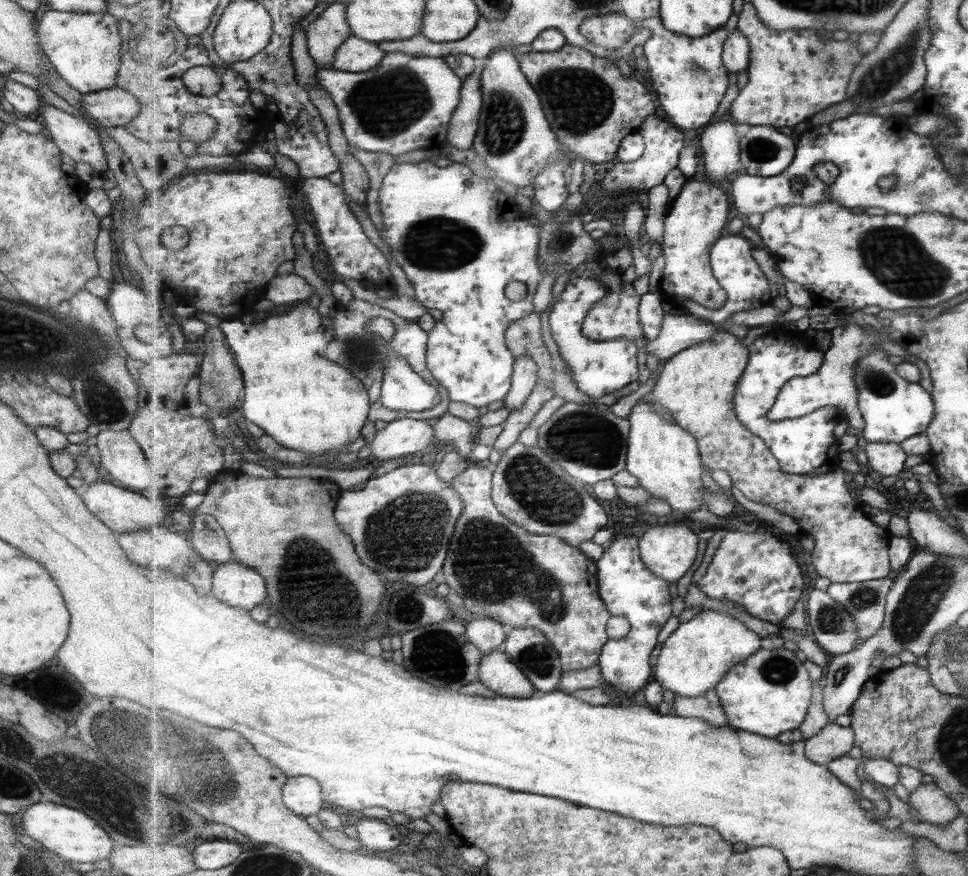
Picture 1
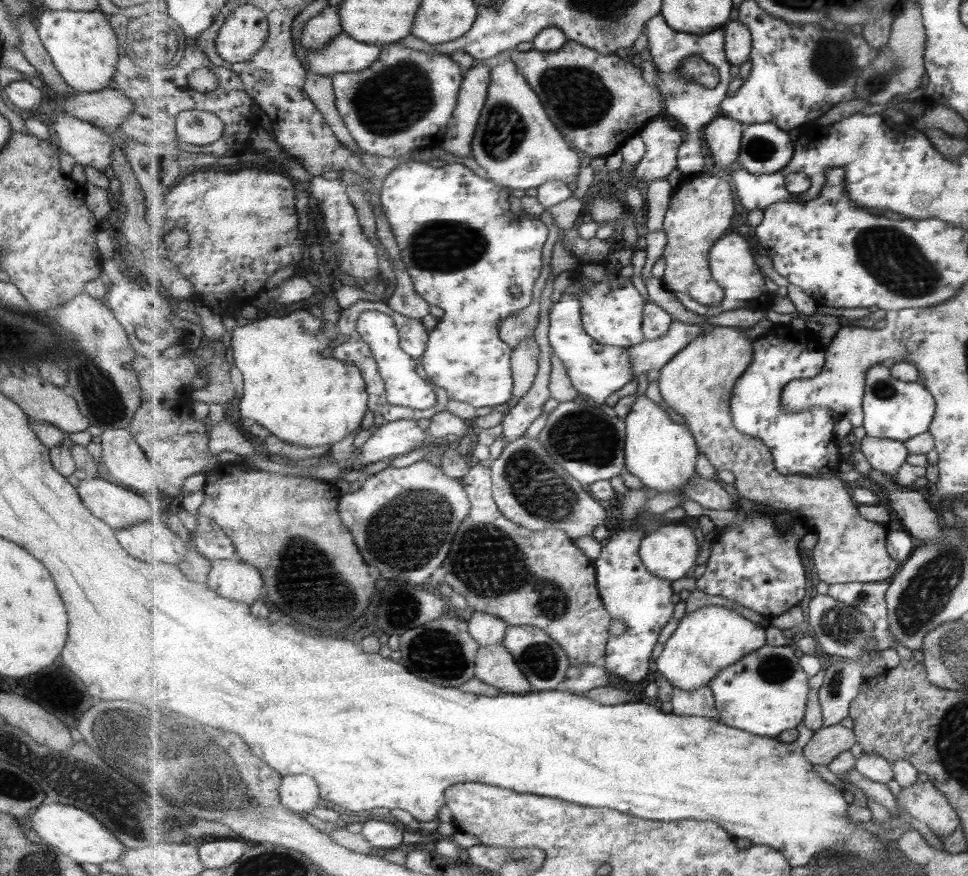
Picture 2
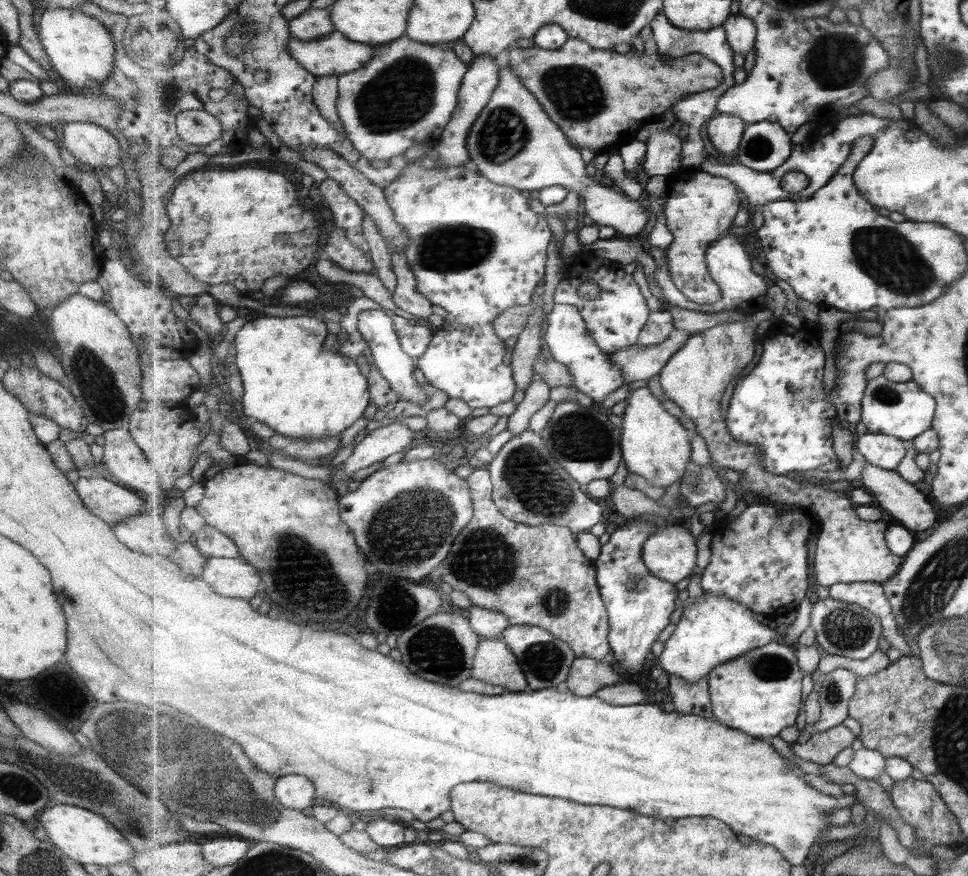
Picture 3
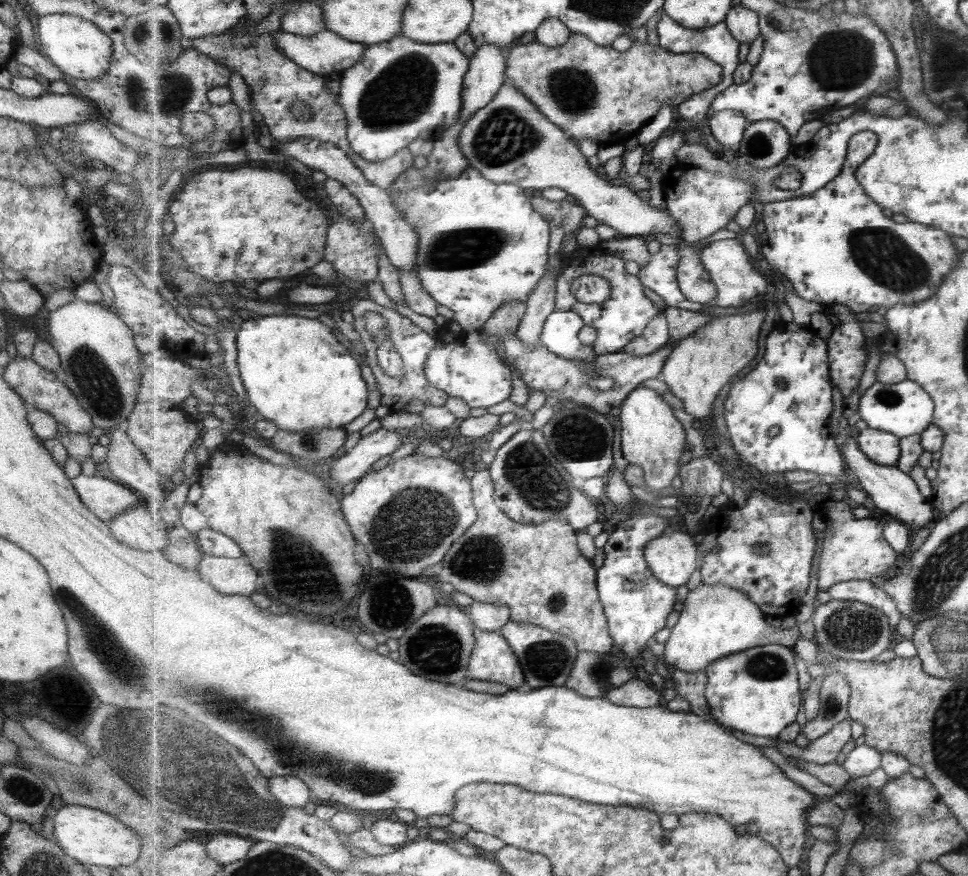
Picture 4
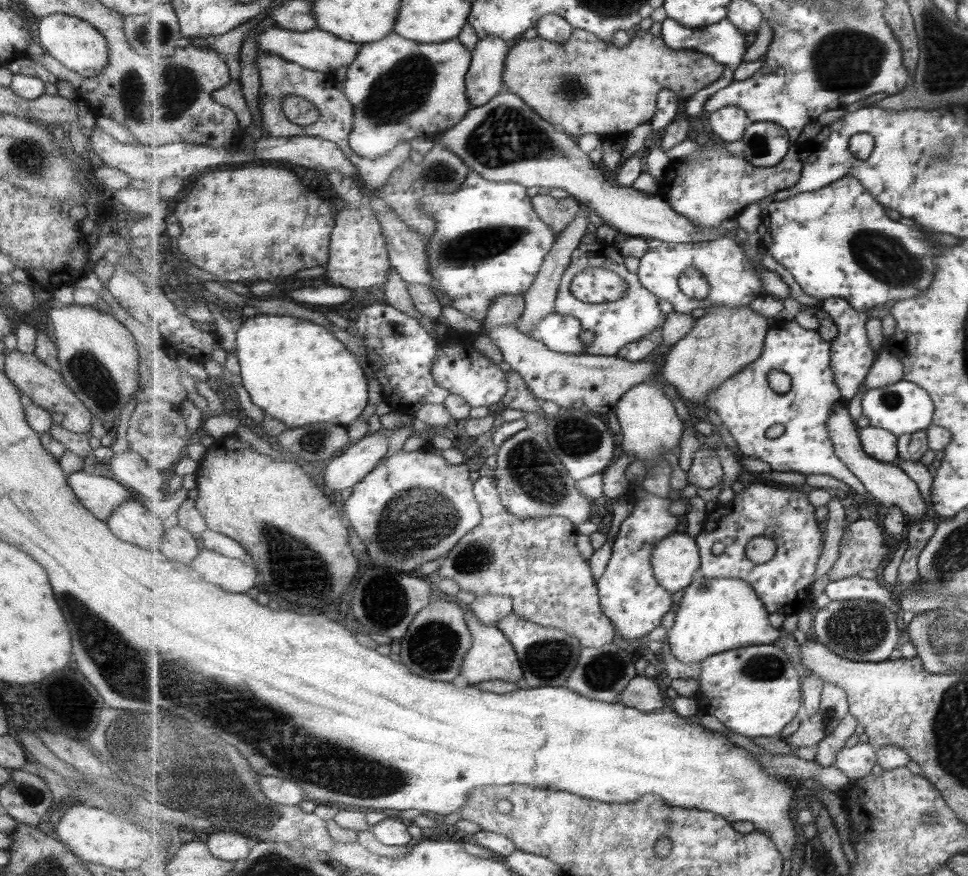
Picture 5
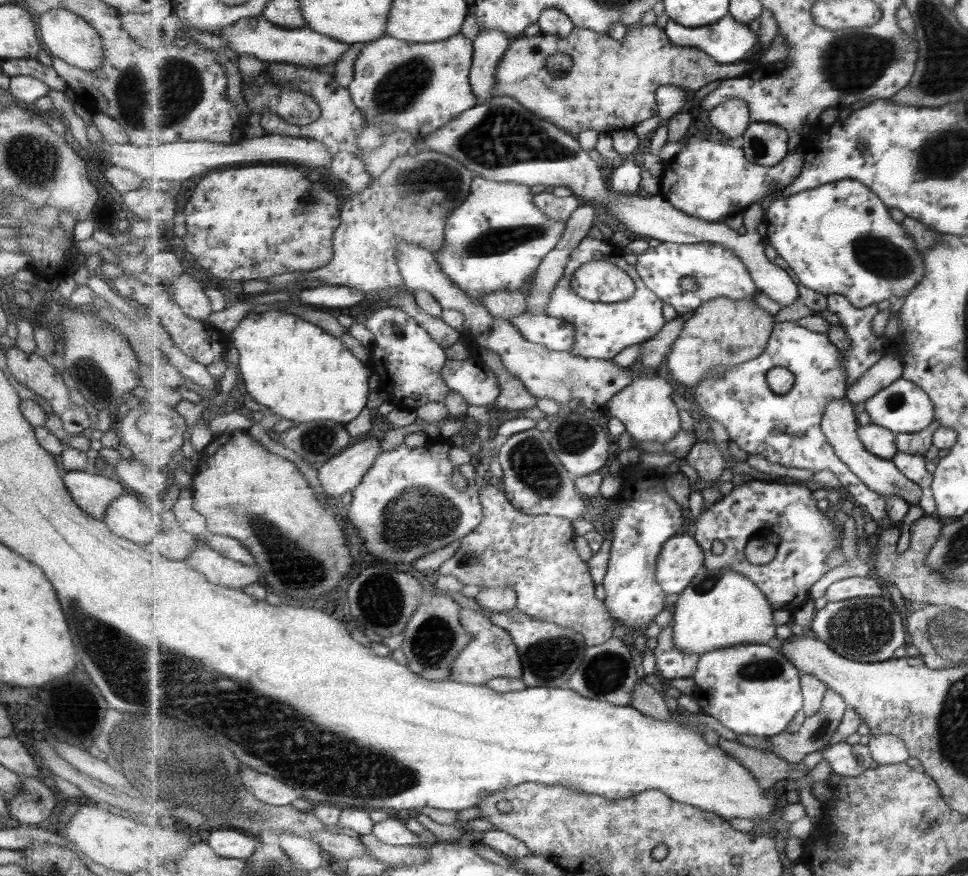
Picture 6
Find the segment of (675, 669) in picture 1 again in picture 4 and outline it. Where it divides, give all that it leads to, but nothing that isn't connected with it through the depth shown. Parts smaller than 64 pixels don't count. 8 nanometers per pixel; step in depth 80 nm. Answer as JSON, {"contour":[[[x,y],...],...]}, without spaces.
{"contour":[[[818,569],[811,576],[807,594],[799,600],[801,606],[794,614],[795,625],[788,629],[765,622],[766,615],[744,592],[731,588],[727,584],[701,583],[689,591],[681,610],[679,622],[673,628],[665,642],[665,651],[661,660],[669,670],[701,672],[720,658],[748,651],[757,646],[782,644],[795,646],[802,636],[800,625],[812,618],[816,606],[815,595],[818,588]]]}

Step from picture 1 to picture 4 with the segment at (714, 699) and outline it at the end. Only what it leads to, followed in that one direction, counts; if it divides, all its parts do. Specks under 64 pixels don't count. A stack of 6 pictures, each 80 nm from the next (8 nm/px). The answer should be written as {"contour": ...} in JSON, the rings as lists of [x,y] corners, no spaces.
{"contour":[[[671,669],[670,679],[676,683],[677,694],[690,702],[690,712],[699,716],[712,714],[706,697],[708,676],[706,671],[685,672],[684,670]]]}

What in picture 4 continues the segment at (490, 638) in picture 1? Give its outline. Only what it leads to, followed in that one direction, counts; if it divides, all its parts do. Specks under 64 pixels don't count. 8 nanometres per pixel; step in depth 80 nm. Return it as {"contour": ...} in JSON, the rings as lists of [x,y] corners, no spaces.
{"contour":[[[474,601],[467,609],[474,626],[487,632],[501,632],[511,621],[511,609],[506,604]]]}

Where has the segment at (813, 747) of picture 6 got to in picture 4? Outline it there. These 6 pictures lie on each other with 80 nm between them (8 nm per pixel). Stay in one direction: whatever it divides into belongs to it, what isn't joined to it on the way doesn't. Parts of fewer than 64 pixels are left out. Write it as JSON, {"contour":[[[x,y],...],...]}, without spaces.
{"contour":[[[833,672],[825,676],[820,690],[819,716],[807,721],[803,730],[809,742],[831,732],[837,724],[850,717],[851,697],[852,688],[847,677]]]}

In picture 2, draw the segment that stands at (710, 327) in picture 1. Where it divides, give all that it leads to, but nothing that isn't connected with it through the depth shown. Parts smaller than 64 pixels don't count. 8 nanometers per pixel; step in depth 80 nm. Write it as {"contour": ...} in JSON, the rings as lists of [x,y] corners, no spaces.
{"contour":[[[673,320],[673,326],[663,338],[645,340],[629,348],[636,376],[647,373],[649,370],[665,368],[677,357],[677,354],[707,330],[708,328],[703,326],[683,324],[679,320]]]}

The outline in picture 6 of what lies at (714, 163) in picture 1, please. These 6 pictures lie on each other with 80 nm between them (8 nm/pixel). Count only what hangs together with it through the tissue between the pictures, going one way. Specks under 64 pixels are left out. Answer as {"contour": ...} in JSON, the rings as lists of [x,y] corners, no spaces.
{"contour":[[[727,100],[708,114],[712,124],[729,139],[743,136],[750,123],[749,105],[744,100]]]}

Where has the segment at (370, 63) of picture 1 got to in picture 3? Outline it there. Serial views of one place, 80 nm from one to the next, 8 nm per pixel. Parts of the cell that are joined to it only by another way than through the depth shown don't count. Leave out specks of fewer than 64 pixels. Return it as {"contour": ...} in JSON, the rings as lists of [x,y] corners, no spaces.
{"contour":[[[335,31],[313,42],[292,37],[292,53],[315,76],[341,76],[368,66],[376,55],[374,47],[361,41],[349,40]]]}

